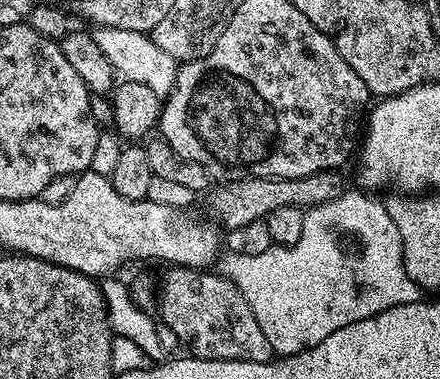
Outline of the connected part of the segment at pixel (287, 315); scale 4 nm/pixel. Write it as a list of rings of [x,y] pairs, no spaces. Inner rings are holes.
[[[350,188],[343,195],[339,195],[339,199],[331,199],[327,203],[305,210],[303,235],[294,245],[274,244],[267,251],[263,251],[263,255],[226,252],[220,258],[221,276],[228,277],[235,283],[235,287],[239,287],[239,291],[243,291],[243,299],[247,299],[249,310],[255,315],[259,327],[263,327],[263,335],[267,335],[274,354],[289,357],[293,353],[302,353],[304,349],[323,343],[323,339],[327,339],[331,331],[339,331],[339,327],[359,323],[359,319],[374,317],[396,305],[422,300],[422,290],[407,277],[404,270],[403,247],[400,246],[398,228],[385,210],[384,204],[373,197],[376,196],[360,188]],[[360,225],[361,258],[357,258],[352,257],[341,246],[337,229],[353,233]]]

